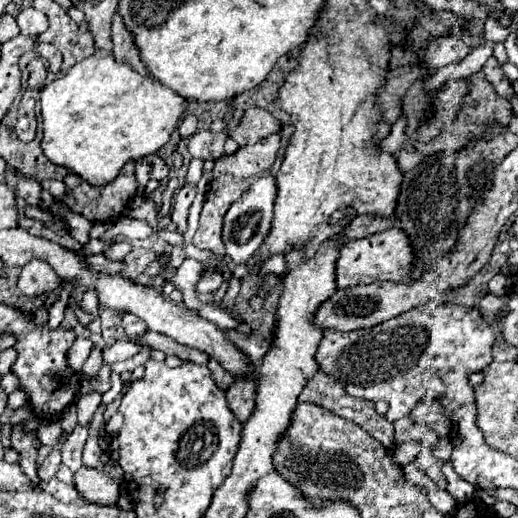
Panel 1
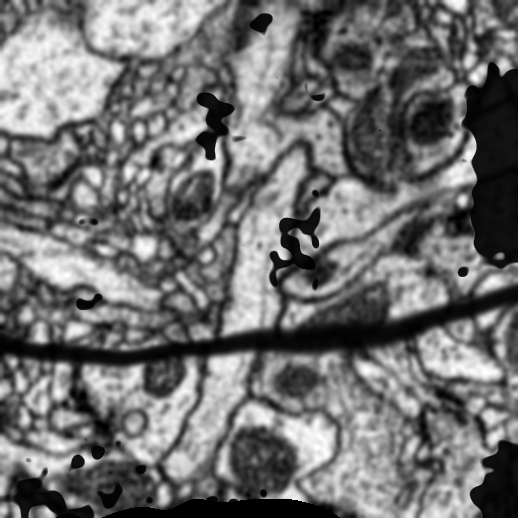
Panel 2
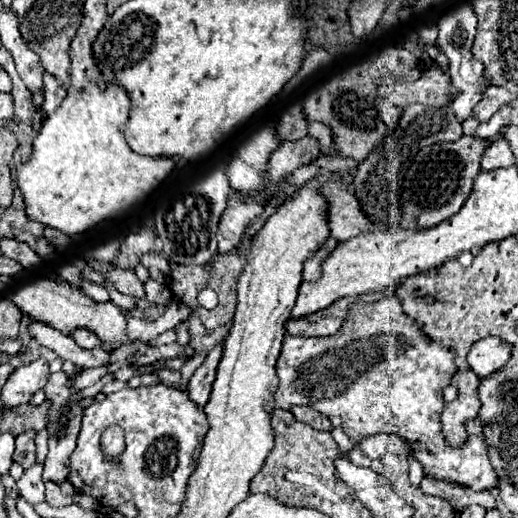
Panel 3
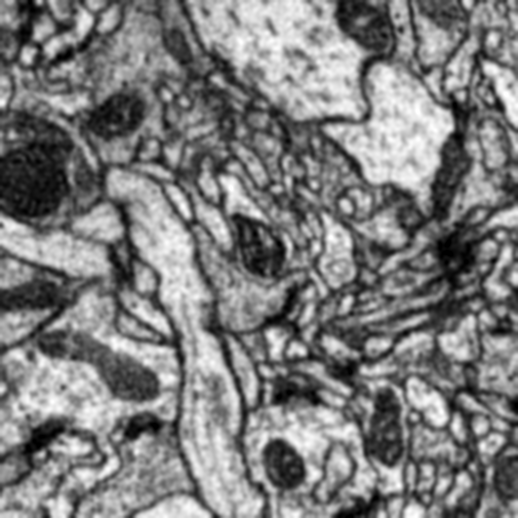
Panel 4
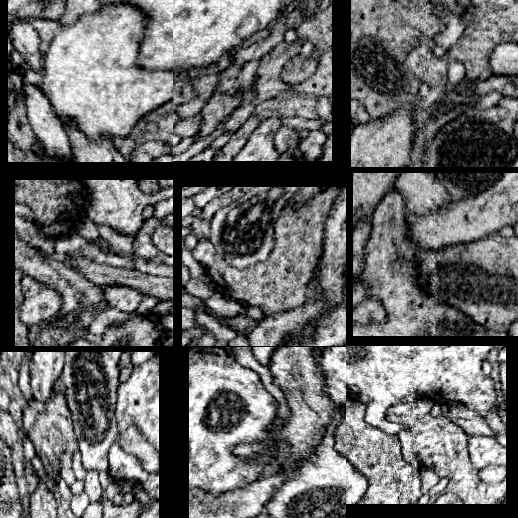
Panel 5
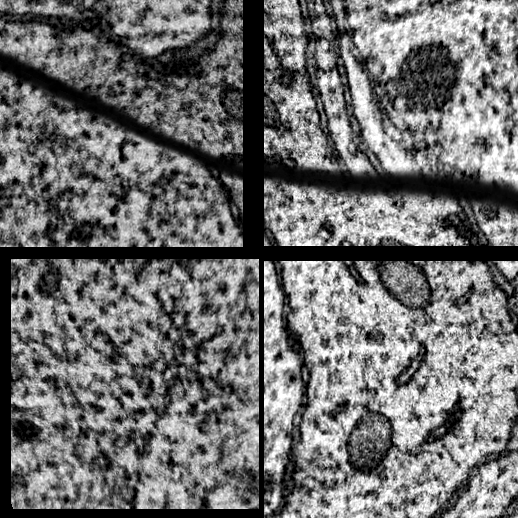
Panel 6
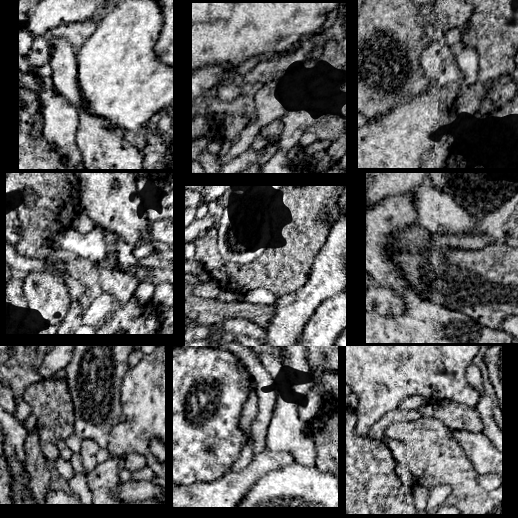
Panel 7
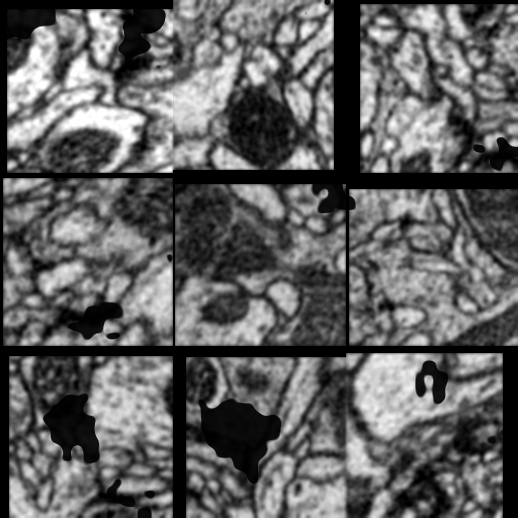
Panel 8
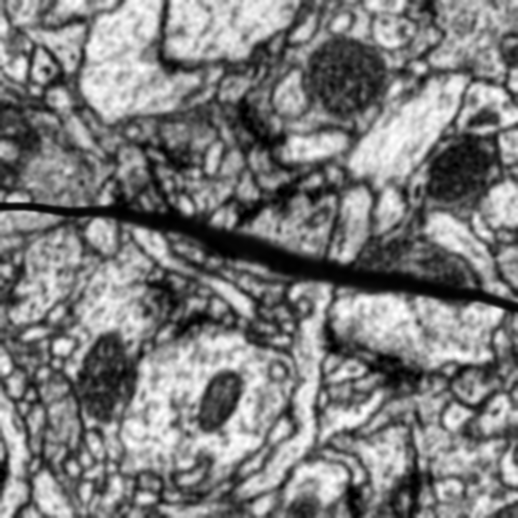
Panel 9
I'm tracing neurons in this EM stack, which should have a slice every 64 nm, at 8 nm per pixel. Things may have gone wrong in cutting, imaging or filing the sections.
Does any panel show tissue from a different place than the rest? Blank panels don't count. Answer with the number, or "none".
6

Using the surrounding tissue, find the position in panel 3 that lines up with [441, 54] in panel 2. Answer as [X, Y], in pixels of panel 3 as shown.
[446, 112]

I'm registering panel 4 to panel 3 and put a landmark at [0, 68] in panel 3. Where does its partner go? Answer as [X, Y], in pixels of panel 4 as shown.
[490, 67]

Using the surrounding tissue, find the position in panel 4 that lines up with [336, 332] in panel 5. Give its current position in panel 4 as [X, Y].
[163, 330]

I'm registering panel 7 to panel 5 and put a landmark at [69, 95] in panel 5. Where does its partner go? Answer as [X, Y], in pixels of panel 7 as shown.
[90, 102]

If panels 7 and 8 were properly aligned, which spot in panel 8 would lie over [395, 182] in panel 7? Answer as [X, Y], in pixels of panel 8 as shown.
[181, 140]

